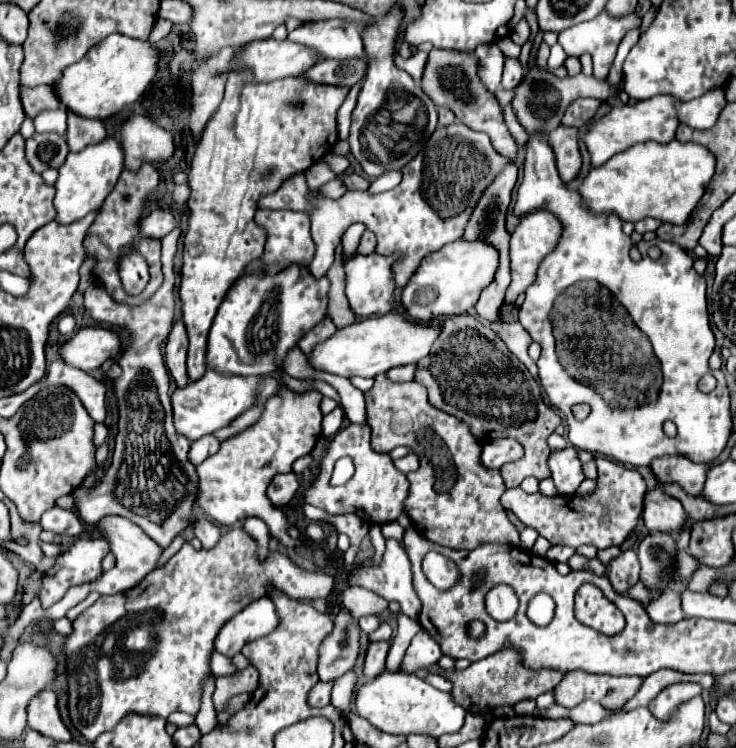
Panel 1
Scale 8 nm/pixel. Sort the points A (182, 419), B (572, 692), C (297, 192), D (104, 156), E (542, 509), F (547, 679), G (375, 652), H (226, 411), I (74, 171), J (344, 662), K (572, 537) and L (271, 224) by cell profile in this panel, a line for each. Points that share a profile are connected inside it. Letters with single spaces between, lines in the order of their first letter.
A H
B
C
D I
E K
F
G
J
L

